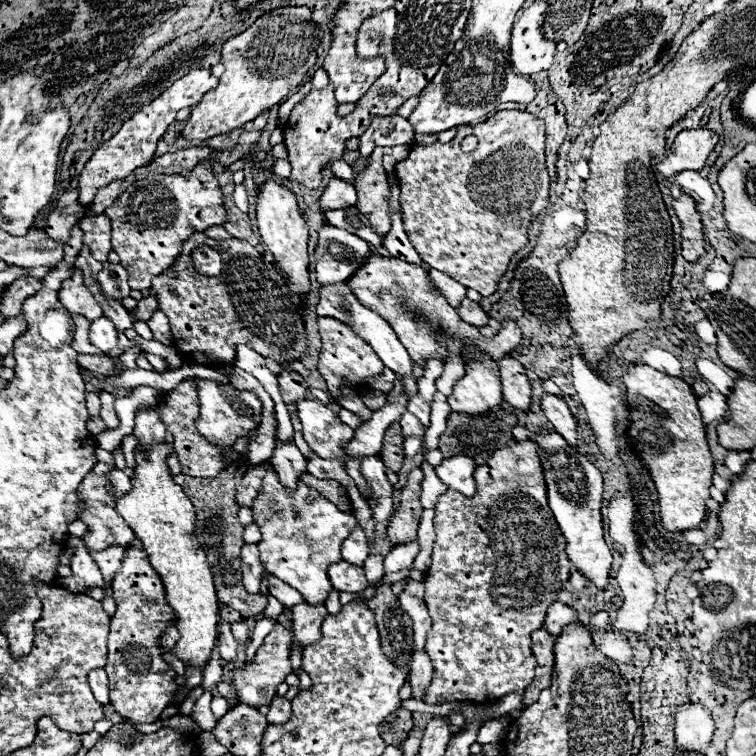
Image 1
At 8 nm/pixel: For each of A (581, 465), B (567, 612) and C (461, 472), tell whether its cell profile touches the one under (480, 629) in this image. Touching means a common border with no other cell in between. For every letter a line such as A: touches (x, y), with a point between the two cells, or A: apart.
A: touches (548, 502)
B: touches (546, 612)
C: touches (474, 483)

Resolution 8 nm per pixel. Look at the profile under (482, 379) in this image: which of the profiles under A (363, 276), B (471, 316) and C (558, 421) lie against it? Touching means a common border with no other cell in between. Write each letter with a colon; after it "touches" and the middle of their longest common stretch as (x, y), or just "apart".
A: touches (480, 353)
B: apart
C: apart

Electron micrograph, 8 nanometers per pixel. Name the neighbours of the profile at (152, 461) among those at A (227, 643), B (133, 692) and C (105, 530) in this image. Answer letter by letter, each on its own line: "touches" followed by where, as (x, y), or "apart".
A: touches (216, 632)
B: touches (159, 578)
C: touches (124, 520)

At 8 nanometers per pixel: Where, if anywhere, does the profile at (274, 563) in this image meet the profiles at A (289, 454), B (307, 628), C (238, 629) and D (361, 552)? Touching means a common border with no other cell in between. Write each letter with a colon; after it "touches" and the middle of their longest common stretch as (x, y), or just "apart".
A: touches (281, 482)
B: touches (313, 604)
C: apart
D: touches (344, 540)

